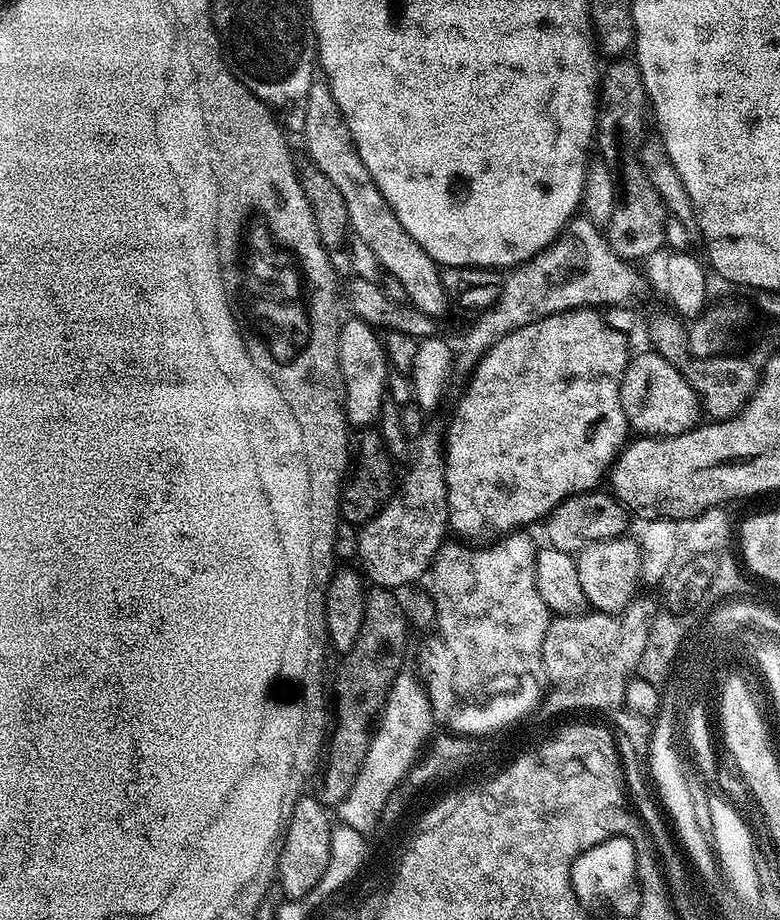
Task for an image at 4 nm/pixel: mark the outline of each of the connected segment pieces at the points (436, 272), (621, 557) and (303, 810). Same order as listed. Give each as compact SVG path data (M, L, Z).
M314 80L307 92L306 100L306 117L303 119L302 137L306 140L306 148L310 154L311 163L319 168L319 172L333 182L337 187L342 200L346 205L349 229L354 236L362 240L367 248L374 254L375 258L384 268L384 272L395 277L404 290L405 299L411 307L422 310L424 314L430 314L437 318L443 317L442 314L446 308L450 306L448 295L445 294L445 288L441 284L440 268L426 250L414 241L414 238L407 234L406 228L399 222L398 216L394 214L394 210L390 208L390 204L386 202L382 192L378 189L377 183L370 176L366 164L362 162L361 156L357 152L356 143L350 134L349 124L342 117L341 110L334 100L333 92L329 90L327 81Z
M631 535L615 536L609 540L599 540L581 548L575 557L578 568L579 585L589 605L598 612L619 614L637 595L642 581L640 577L639 546Z
M301 794L296 799L296 805L288 816L284 826L282 839L278 845L276 857L276 876L280 888L285 892L288 900L300 900L318 885L326 871L330 858L330 836L334 827L334 820L328 817L329 809L317 800L315 795Z

